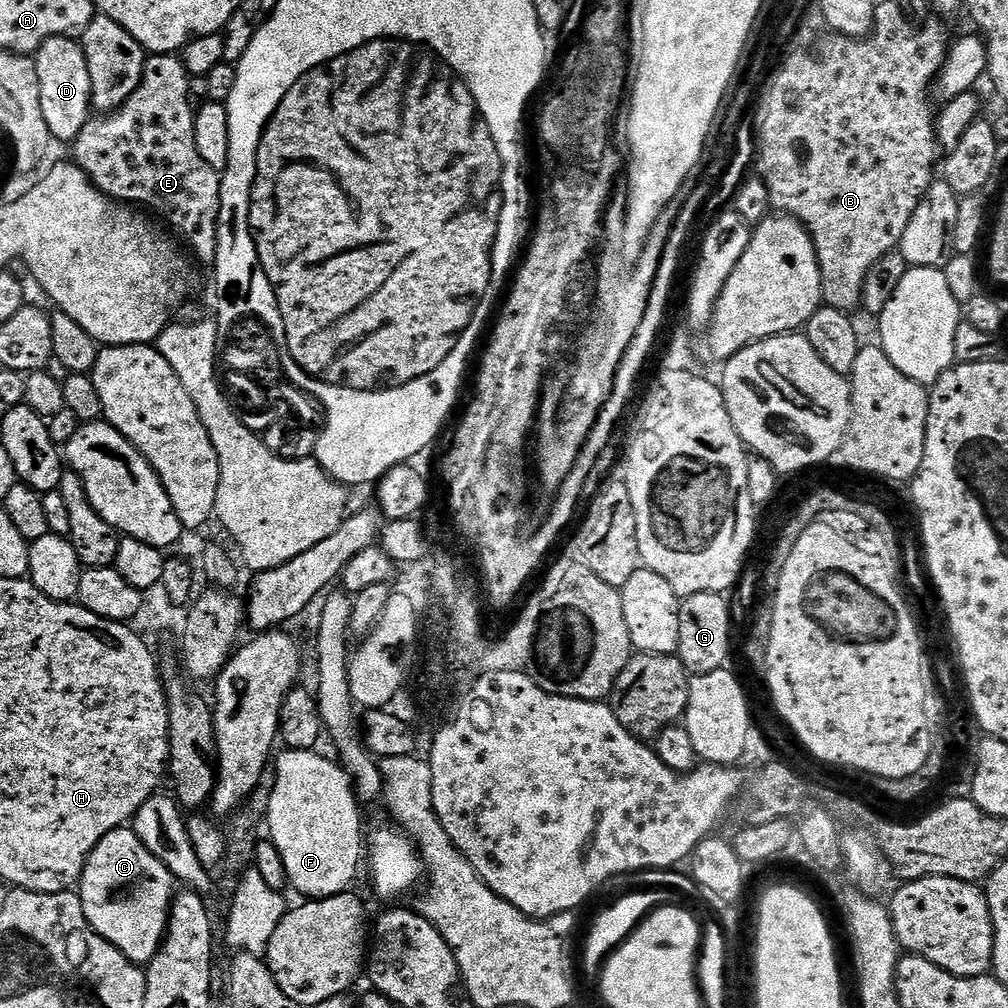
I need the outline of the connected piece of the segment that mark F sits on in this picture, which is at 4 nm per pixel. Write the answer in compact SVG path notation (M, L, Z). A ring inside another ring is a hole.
M287 749L282 755L278 754L275 757L276 784L270 796L265 821L266 830L270 832L269 839L282 854L289 885L306 894L305 897L308 898L337 896L338 893L345 891L349 887L348 883L356 876L360 860L362 864L364 852L364 833L362 834L362 820L358 808L360 804L351 776L337 761L332 762L317 754L315 751Z

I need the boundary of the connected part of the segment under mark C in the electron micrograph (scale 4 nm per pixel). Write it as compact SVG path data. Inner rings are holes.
M131 827L115 828L110 834L106 834L94 846L89 854L88 861L84 864L84 872L78 881L80 901L86 910L86 918L90 926L103 940L109 940L128 960L144 966L154 958L159 950L160 943L164 941L164 933L168 931L168 911L172 909L172 897L174 895L174 877L172 871L142 842L137 838Z

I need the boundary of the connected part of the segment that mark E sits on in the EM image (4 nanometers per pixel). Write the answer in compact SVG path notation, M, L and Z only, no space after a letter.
M149 55L144 61L144 73L138 82L138 90L130 94L121 108L107 113L103 118L89 119L88 124L82 126L76 139L71 141L71 159L92 179L92 185L98 191L129 206L153 208L158 215L165 216L188 239L193 252L191 255L196 255L202 263L211 265L216 259L218 246L222 176L202 159L202 154L198 154L198 145L194 142L196 117L187 98L189 79L184 61L179 55Z

